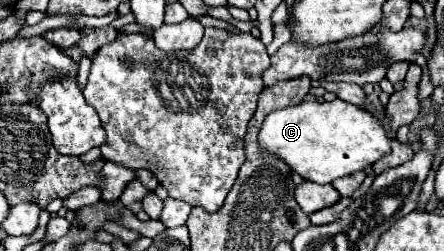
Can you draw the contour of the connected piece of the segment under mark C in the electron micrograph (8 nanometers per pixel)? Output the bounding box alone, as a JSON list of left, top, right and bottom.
[258,99,390,183]

